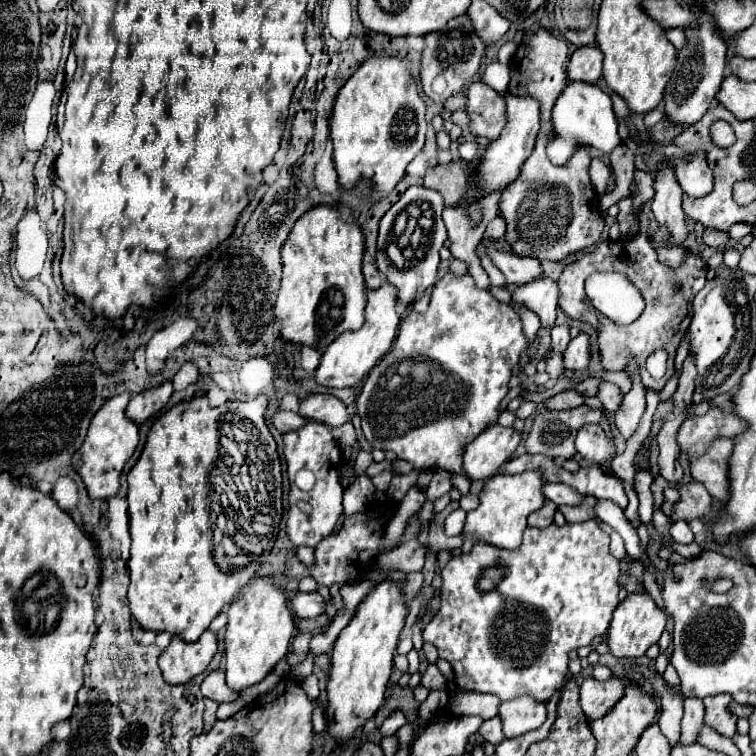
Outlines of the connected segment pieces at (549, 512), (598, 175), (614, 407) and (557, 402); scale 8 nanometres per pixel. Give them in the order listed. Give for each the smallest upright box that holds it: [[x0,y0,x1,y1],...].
[[527,501,557,527],[589,159,611,195],[597,383,623,415],[547,389,585,409]]

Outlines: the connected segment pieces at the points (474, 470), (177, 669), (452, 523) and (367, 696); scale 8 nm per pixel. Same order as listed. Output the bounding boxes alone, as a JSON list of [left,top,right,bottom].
[[463,425,521,481],[159,631,217,685],[445,509,463,535],[327,579,409,743]]

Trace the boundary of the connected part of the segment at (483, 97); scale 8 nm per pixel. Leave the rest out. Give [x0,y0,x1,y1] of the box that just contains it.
[467,81,503,141]

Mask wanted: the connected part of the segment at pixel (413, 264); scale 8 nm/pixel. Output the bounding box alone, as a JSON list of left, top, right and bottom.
[377,191,447,303]

